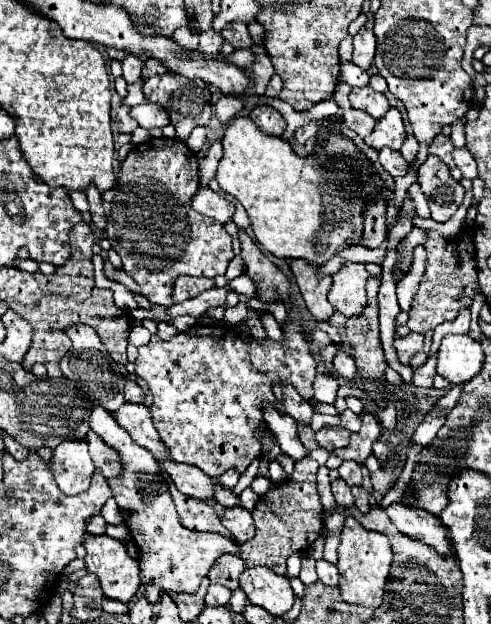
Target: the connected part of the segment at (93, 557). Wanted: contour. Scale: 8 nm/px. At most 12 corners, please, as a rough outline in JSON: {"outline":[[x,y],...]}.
{"outline":[[87,534],[85,566],[103,594],[129,602],[139,562],[107,534]]}

